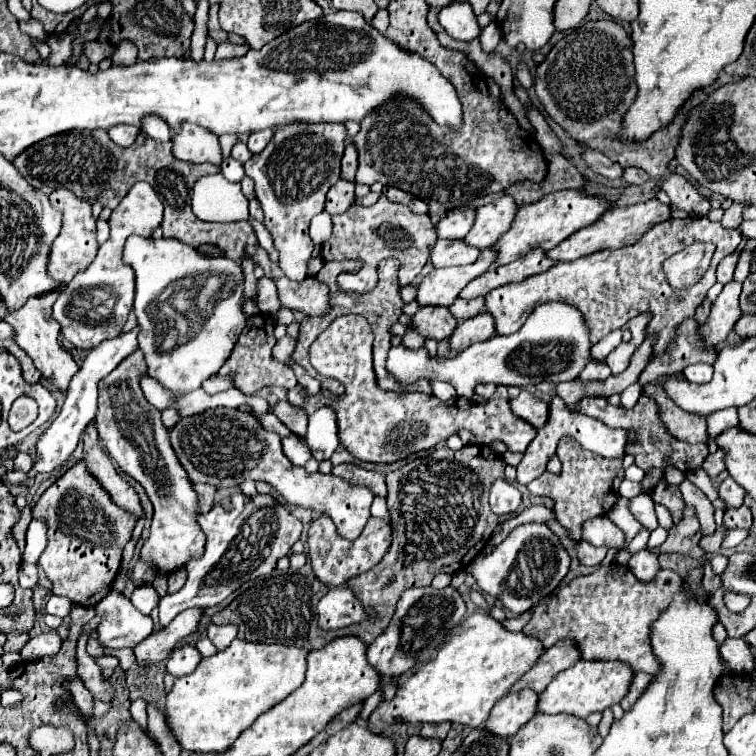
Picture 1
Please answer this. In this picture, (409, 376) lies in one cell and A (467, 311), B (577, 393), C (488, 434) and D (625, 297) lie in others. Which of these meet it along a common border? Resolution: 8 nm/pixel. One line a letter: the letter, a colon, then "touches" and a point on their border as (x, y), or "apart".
A: apart
B: touches (568, 381)
C: touches (463, 397)
D: touches (553, 301)

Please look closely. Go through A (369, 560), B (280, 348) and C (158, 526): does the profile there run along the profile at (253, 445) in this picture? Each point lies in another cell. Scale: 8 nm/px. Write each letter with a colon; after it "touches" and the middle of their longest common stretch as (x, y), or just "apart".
A: touches (337, 529)
B: apart
C: touches (177, 458)

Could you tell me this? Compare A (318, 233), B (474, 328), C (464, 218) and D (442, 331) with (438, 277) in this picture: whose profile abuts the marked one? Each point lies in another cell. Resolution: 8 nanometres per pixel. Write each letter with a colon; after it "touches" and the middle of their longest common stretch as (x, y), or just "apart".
A: apart
B: apart
C: apart
D: touches (434, 305)

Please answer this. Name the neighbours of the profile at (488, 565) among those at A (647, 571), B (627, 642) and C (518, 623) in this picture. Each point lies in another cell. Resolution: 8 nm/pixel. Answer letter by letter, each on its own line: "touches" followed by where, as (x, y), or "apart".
A: apart
B: touches (547, 595)
C: touches (523, 612)

